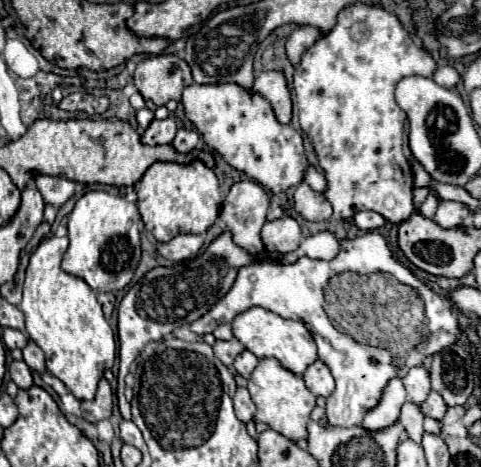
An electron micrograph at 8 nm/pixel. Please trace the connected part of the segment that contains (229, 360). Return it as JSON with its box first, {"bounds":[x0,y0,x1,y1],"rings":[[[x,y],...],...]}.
{"bounds":[213,339,245,367],"rings":[[[231,339],[231,341],[217,341],[217,343],[213,345],[215,355],[217,355],[217,357],[223,361],[223,365],[227,365],[227,367],[233,365],[235,357],[237,357],[243,349],[245,349],[243,343],[237,341],[237,339]]]}

